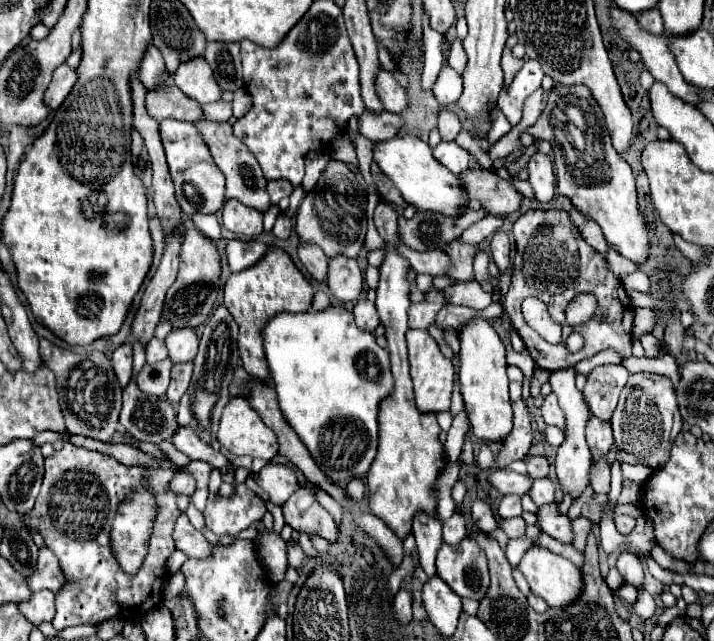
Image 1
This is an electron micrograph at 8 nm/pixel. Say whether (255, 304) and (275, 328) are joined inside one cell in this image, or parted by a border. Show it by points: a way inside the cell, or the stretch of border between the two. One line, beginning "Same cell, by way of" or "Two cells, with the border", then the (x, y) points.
Two cells, with the border (271, 383), (271, 372), (269, 372), (268, 362), (265, 360), (263, 340), (263, 330), (266, 323), (281, 312), (300, 314), (311, 310)

